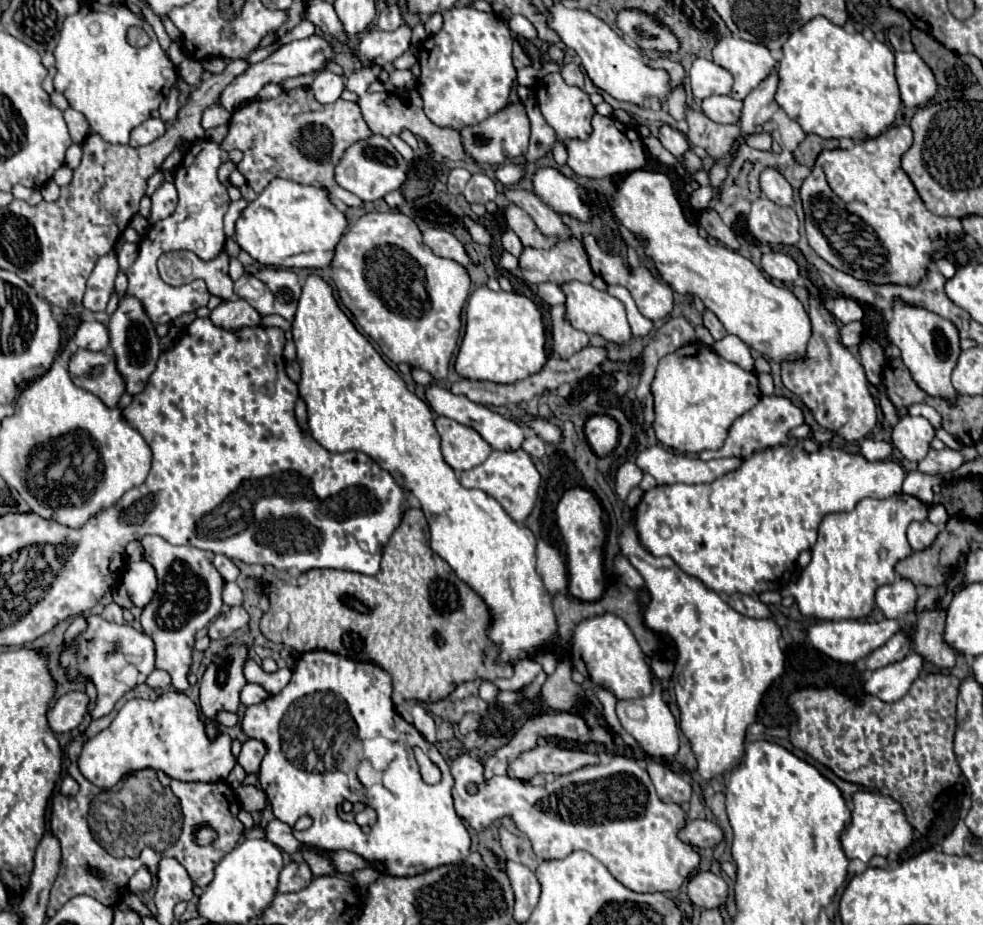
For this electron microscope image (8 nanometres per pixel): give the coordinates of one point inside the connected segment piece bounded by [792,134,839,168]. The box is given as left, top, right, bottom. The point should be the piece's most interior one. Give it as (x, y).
(812, 145)

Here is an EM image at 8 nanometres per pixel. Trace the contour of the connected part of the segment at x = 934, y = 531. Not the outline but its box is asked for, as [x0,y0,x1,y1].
[908,522,938,552]

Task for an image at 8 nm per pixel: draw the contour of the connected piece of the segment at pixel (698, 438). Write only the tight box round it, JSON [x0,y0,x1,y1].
[652,342,760,454]

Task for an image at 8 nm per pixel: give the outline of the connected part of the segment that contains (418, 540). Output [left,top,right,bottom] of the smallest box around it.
[270,508,512,704]

